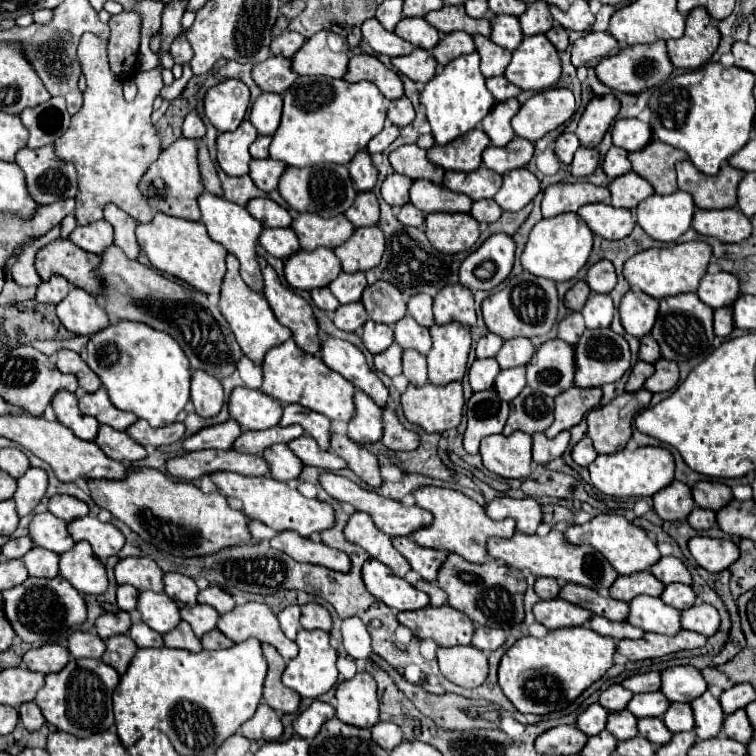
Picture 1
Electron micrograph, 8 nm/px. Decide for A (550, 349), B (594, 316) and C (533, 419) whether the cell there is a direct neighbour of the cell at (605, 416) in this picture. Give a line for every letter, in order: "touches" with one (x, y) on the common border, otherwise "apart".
A: apart
B: apart
C: apart

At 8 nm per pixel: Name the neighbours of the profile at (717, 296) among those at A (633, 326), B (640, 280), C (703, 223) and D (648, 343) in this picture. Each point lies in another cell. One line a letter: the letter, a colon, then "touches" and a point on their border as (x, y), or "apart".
A: apart
B: touches (699, 281)
C: apart
D: apart

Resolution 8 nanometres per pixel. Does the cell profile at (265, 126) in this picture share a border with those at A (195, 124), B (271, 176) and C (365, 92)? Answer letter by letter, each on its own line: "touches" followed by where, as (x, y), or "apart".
A: apart
B: apart
C: touches (281, 115)

